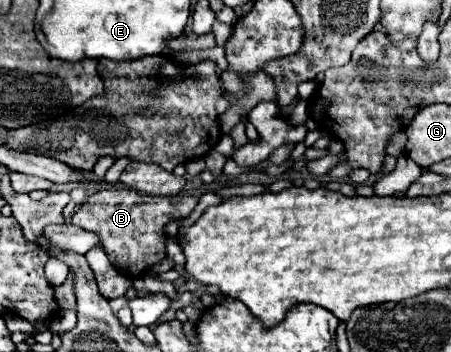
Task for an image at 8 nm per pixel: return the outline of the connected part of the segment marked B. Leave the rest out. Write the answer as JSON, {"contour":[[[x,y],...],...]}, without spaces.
{"contour":[[[104,189],[86,199],[82,207],[72,215],[72,223],[88,229],[100,237],[112,265],[130,279],[138,279],[150,273],[150,267],[166,257],[164,249],[164,225],[178,217],[188,217],[198,199],[188,193],[174,197],[154,197],[136,193],[134,189]]]}

